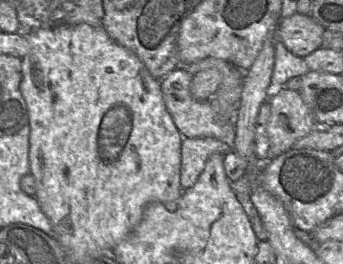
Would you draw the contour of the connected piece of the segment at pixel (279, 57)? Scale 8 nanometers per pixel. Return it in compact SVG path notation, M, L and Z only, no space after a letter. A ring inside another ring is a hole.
M276 41L270 92L283 88L288 80L309 71L303 58L293 55L282 42Z

